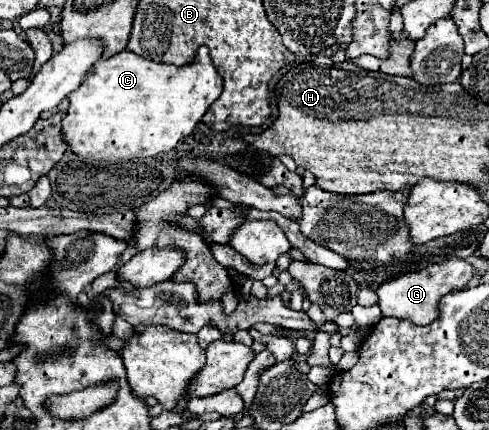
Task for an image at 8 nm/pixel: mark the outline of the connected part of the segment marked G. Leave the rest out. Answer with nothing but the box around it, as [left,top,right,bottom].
[376,258,472,324]

